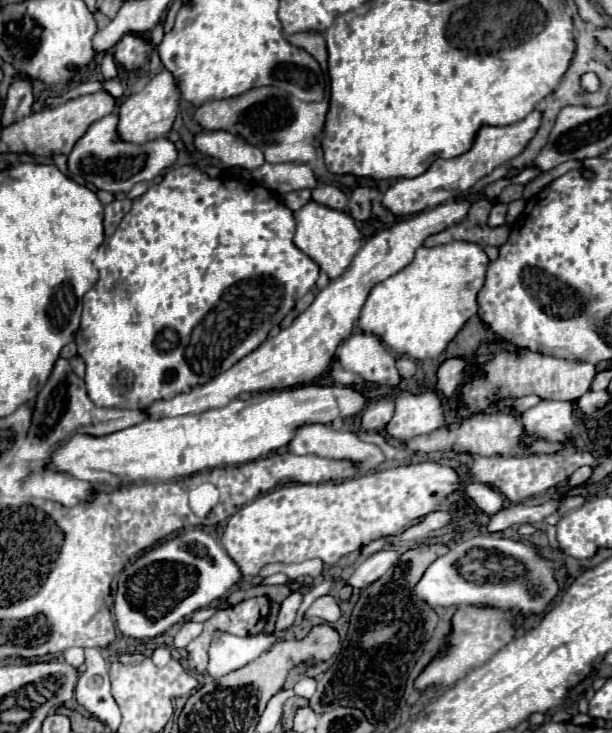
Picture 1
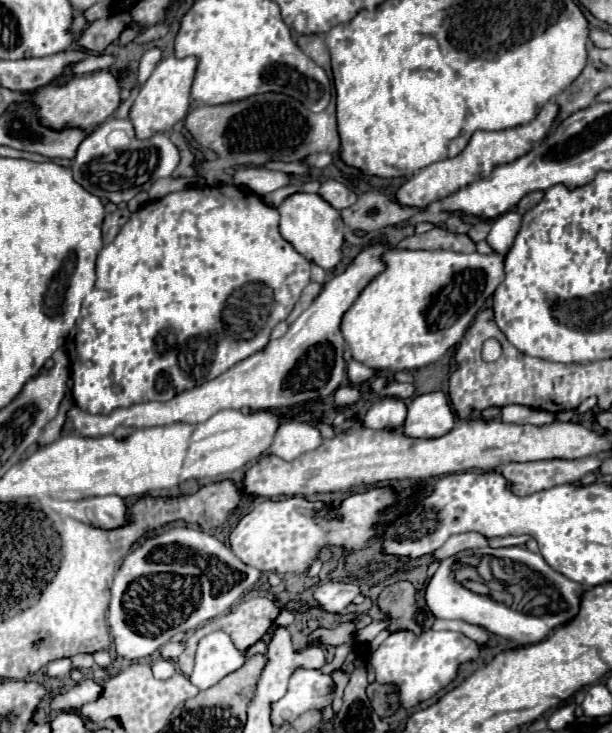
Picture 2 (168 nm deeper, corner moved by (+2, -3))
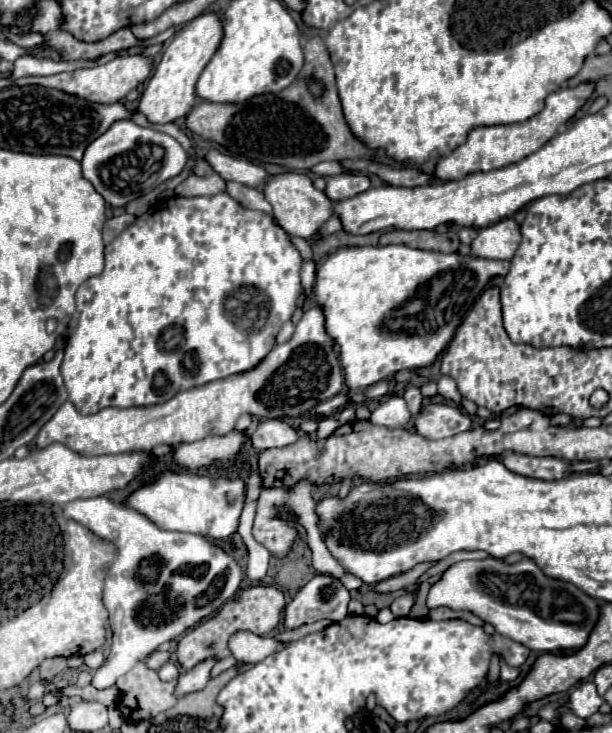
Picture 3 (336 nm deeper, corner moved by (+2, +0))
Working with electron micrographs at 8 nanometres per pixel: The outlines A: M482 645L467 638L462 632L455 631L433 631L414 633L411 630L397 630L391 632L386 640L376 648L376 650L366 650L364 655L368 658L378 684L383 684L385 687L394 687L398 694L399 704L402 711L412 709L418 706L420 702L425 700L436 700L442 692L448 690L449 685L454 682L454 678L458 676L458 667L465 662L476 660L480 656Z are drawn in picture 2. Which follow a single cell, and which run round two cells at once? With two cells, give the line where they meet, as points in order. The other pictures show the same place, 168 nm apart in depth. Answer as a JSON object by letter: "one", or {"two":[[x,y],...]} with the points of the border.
{"A":"one"}

